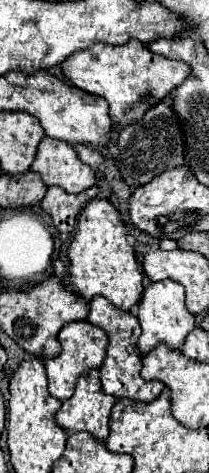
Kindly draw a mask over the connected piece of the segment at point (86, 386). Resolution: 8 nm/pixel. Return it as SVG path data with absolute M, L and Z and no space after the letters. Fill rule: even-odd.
M90 369L78 377L74 395L66 399L56 413L56 423L68 431L90 431L98 441L106 441L110 427L110 411L116 403L116 397L102 393L100 369Z

